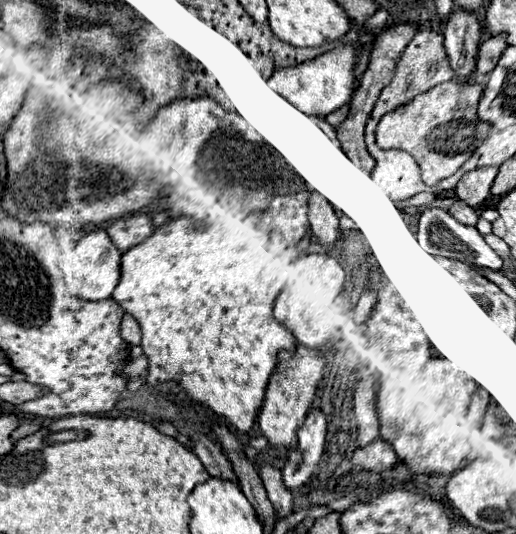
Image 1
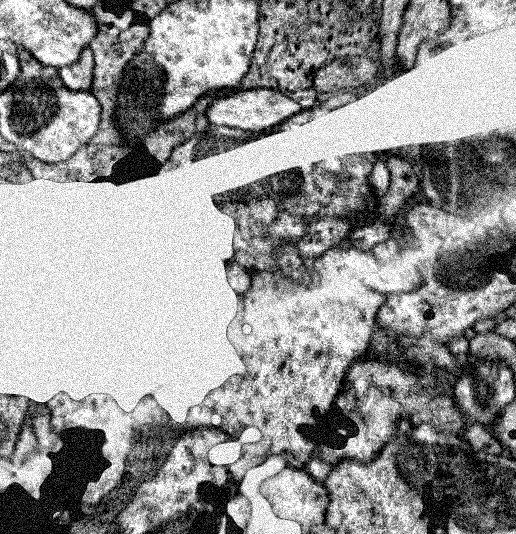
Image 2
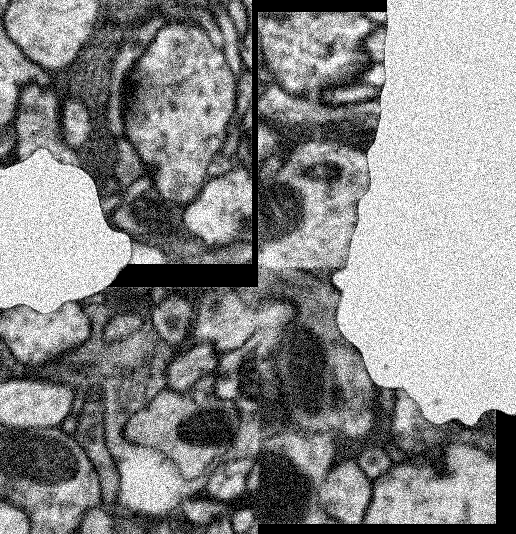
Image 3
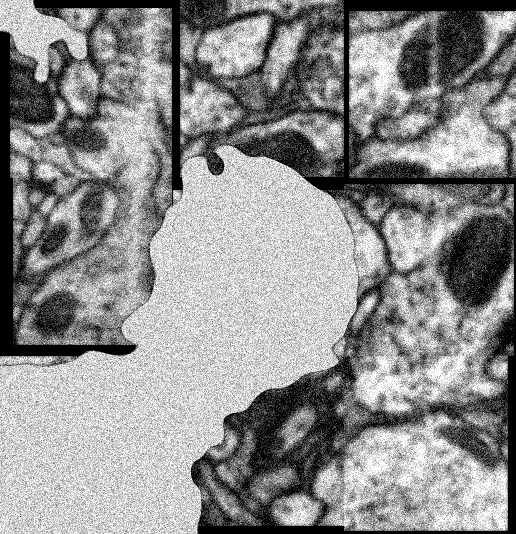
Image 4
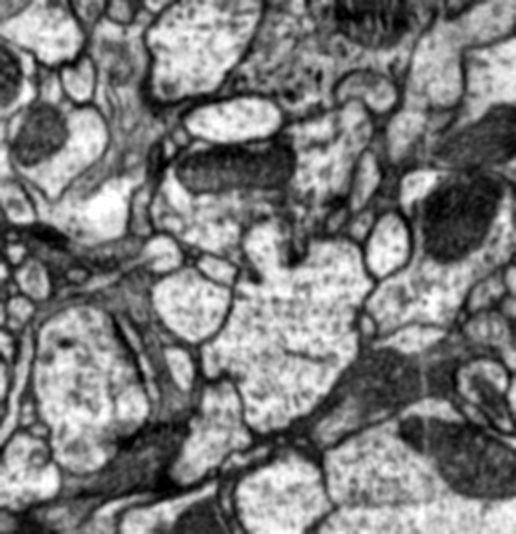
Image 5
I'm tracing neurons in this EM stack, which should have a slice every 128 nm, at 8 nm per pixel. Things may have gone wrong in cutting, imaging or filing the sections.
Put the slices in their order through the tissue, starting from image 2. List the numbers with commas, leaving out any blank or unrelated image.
2, 5, 3, 1, 4

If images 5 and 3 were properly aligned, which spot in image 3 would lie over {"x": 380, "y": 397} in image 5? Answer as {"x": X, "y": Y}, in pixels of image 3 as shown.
{"x": 367, "y": 136}

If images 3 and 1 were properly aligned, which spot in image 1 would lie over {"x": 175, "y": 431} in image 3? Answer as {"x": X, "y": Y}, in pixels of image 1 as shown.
{"x": 437, "y": 136}

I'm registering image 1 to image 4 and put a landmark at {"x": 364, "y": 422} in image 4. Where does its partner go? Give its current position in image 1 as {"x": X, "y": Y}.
{"x": 135, "y": 416}

